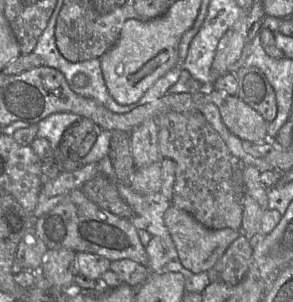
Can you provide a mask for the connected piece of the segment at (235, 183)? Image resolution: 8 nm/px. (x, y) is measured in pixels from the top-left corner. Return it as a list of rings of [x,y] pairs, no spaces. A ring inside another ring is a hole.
[[[167,112],[157,117],[158,147],[161,157],[171,158],[177,164],[174,194],[171,203],[189,214],[205,227],[213,230],[231,228],[240,230],[243,217],[245,186],[240,162],[236,162],[219,132],[202,112]]]

